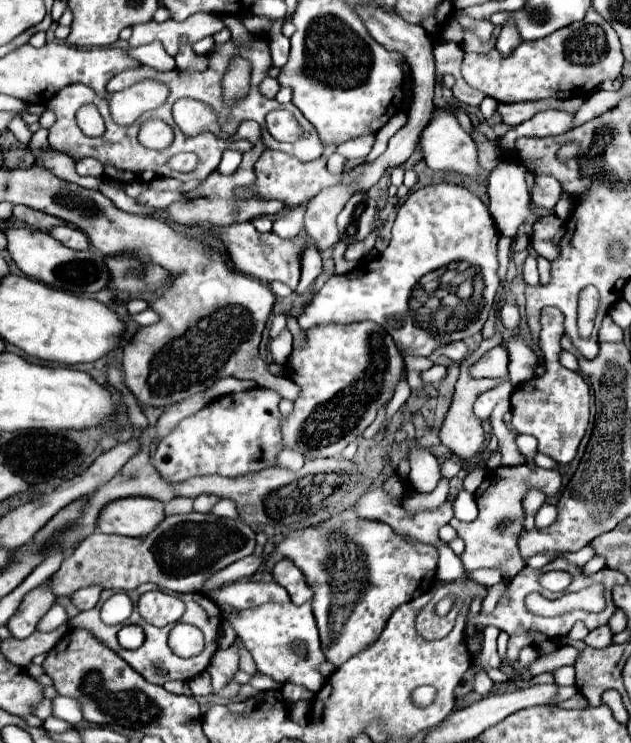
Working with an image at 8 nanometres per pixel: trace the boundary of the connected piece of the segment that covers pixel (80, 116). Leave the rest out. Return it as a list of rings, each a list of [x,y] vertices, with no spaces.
[[[85,105],[81,111],[77,111],[77,123],[81,125],[81,131],[90,137],[101,136],[105,131],[104,120],[93,105]]]

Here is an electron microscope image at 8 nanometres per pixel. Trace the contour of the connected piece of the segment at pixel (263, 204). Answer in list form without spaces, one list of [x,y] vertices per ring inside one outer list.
[[[261,139],[253,141],[253,147],[249,153],[243,155],[243,161],[239,165],[239,169],[235,171],[235,175],[225,177],[221,173],[211,173],[197,189],[187,191],[179,201],[169,205],[169,219],[171,223],[199,223],[199,221],[207,221],[213,225],[231,225],[231,223],[241,223],[241,221],[251,221],[255,217],[261,215],[275,215],[279,211],[283,211],[281,201],[261,201],[261,197],[249,197],[249,201],[237,201],[235,197],[235,189],[249,189],[249,185],[253,185],[255,181],[255,173],[253,173],[253,165],[257,161],[257,157],[265,151],[265,147],[261,145]]]

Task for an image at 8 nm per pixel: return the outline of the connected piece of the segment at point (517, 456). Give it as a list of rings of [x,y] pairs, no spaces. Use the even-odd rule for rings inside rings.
[[[500,401],[497,405],[505,405],[495,406],[490,417],[493,433],[495,433],[495,437],[499,439],[501,465],[503,465],[503,467],[517,467],[517,465],[523,465],[525,459],[523,459],[523,455],[519,453],[517,443],[515,443],[517,433],[509,431],[503,421],[503,415],[510,410],[510,401]]]

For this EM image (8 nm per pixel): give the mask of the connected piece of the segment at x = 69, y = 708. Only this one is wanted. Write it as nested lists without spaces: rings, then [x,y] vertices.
[[[57,697],[57,699],[53,699],[53,715],[59,717],[59,719],[69,721],[75,727],[83,723],[81,705],[77,705],[77,701],[73,701],[71,697]]]

